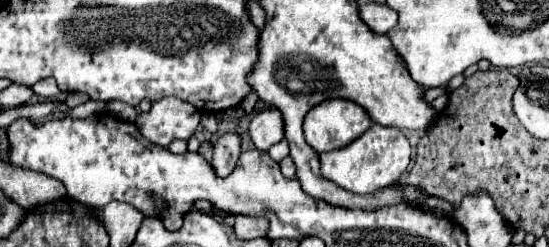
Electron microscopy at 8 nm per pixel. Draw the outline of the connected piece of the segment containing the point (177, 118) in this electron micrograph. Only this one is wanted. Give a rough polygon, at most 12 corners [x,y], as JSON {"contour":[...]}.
{"contour":[[167,97],[135,121],[145,139],[167,147],[189,139],[201,119],[193,105]]}

